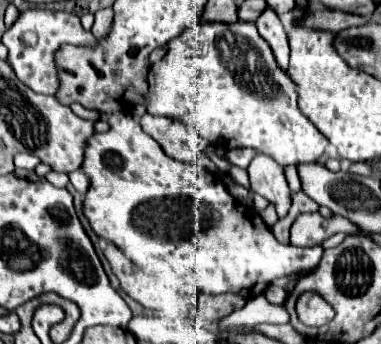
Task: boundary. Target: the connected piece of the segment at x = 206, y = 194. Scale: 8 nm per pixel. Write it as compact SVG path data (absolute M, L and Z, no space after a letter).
M100 113L100 119L107 121L110 131L94 133L84 147L82 171L90 179L90 187L84 199L84 215L90 221L94 233L110 243L116 243L148 275L166 275L166 263L176 263L176 257L184 257L190 263L190 271L196 279L196 287L208 295L236 293L256 297L266 287L292 271L312 271L322 257L322 247L294 247L280 243L266 223L254 215L248 207L236 203L228 193L222 179L204 167L192 163L180 163L164 155L160 145L142 131L140 123L130 113Z

